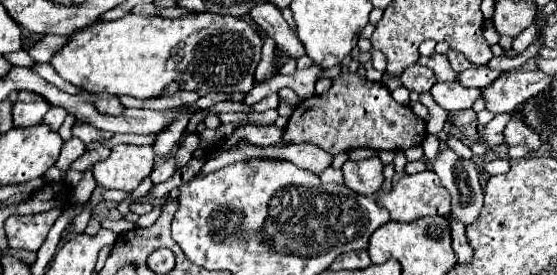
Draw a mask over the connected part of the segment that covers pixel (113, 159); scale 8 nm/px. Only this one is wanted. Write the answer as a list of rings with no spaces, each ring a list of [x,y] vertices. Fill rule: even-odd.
[[[117,144],[111,148],[107,160],[93,164],[93,176],[99,186],[131,192],[153,170],[155,154],[151,146]]]

